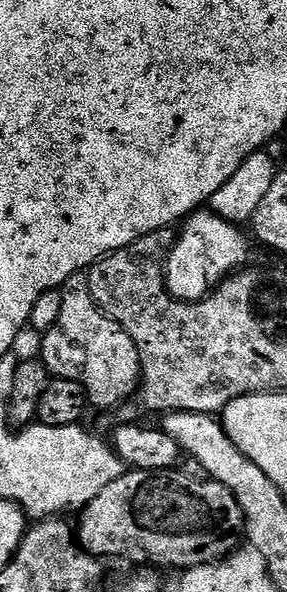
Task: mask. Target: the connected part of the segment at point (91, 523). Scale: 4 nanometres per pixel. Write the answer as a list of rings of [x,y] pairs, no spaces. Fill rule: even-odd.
[[[142,469],[128,471],[120,479],[116,479],[116,483],[108,483],[108,487],[104,487],[104,491],[100,491],[100,495],[96,495],[96,499],[92,499],[92,503],[88,503],[85,509],[81,510],[82,517],[76,521],[76,540],[87,553],[91,553],[93,557],[99,559],[106,557],[123,557],[126,561],[139,561],[142,565],[171,565],[178,571],[190,570],[198,565],[208,565],[229,558],[231,554],[238,548],[238,537],[240,541],[240,533],[234,530],[234,521],[230,518],[230,513],[226,509],[221,509],[218,505],[213,505],[210,501],[201,501],[198,497],[193,497],[190,493],[185,493],[182,489],[177,489],[174,485],[169,485],[165,481],[162,473],[146,473]]]

